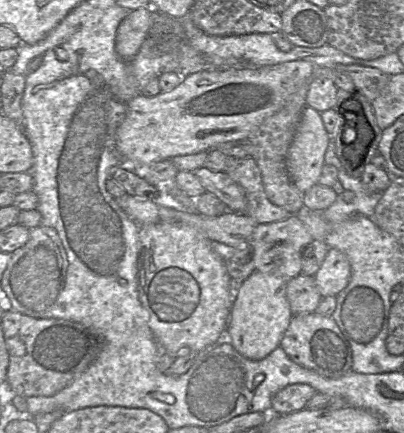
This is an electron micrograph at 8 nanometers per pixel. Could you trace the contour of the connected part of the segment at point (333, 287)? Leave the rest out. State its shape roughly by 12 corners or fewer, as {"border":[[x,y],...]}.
{"border":[[338,249],[314,276],[322,296],[337,296],[349,284],[351,265]]}

